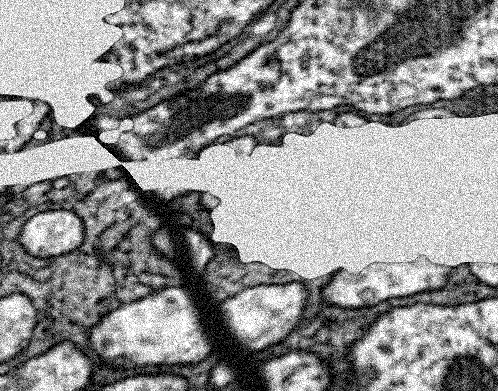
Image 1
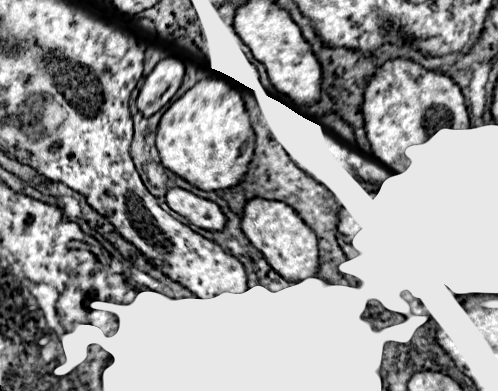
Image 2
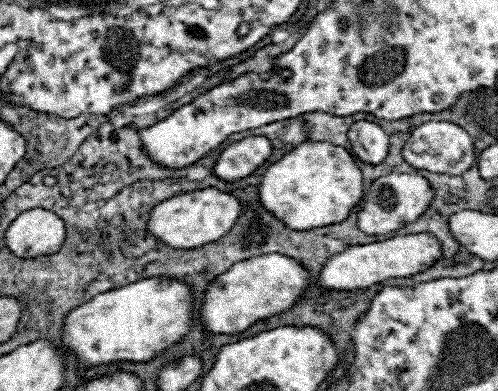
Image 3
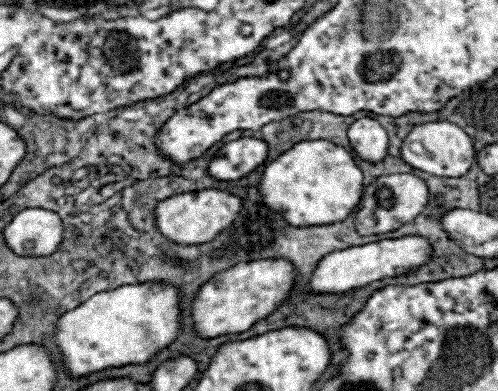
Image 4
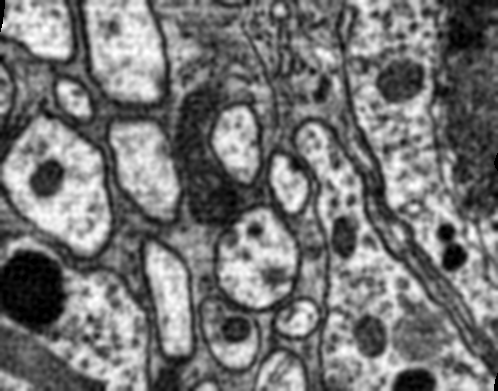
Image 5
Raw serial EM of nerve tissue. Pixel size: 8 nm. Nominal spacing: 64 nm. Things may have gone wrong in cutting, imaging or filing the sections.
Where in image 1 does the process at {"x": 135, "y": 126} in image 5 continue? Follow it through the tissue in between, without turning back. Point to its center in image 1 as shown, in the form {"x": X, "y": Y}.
{"x": 252, "y": 321}

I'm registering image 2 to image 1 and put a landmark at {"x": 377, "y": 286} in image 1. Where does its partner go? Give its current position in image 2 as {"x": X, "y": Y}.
{"x": 288, "y": 50}

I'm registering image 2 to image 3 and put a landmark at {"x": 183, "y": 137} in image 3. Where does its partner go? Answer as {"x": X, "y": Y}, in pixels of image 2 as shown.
{"x": 206, "y": 268}

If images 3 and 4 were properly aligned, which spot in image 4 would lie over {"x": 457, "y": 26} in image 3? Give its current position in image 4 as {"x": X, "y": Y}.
{"x": 457, "y": 26}

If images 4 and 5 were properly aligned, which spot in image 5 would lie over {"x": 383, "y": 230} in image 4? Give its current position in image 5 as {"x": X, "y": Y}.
{"x": 204, "y": 326}

